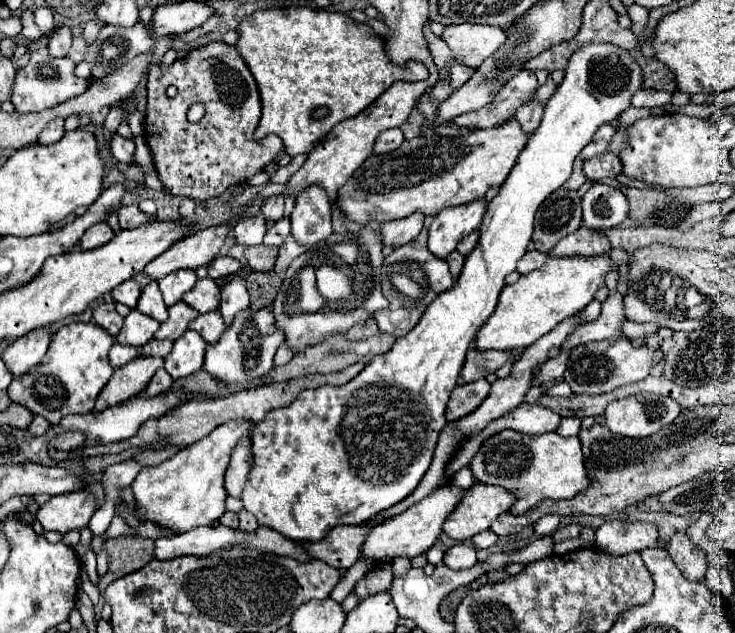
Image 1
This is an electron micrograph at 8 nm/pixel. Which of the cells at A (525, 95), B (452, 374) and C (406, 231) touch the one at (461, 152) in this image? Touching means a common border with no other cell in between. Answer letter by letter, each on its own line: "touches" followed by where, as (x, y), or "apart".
A: touches (494, 126)
B: touches (515, 161)
C: touches (403, 217)

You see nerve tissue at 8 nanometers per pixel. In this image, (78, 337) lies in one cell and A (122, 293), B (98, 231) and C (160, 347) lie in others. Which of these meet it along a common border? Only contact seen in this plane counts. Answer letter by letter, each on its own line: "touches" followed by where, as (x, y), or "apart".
A: apart
B: apart
C: apart

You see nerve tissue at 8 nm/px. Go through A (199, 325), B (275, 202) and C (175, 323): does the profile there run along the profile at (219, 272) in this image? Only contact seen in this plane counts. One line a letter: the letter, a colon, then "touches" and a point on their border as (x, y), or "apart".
A: apart
B: apart
C: apart

